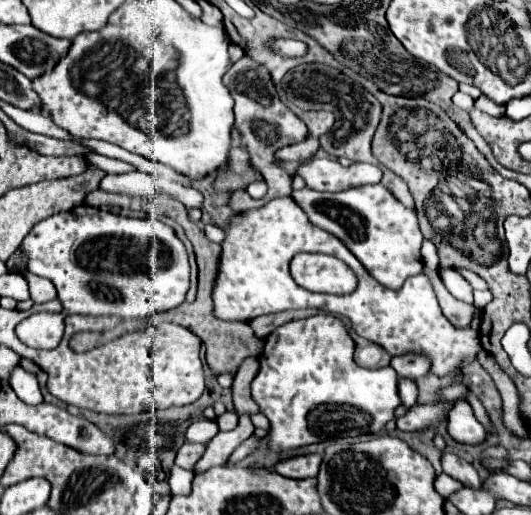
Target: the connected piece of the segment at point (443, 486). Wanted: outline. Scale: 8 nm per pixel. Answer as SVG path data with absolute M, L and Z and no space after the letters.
M442 473L442 475L438 475L438 477L436 477L434 487L436 487L436 491L438 491L442 497L448 497L448 495L452 495L454 491L458 491L458 489L462 487L462 483L460 483L460 481L456 481L456 479L452 479L450 475Z

